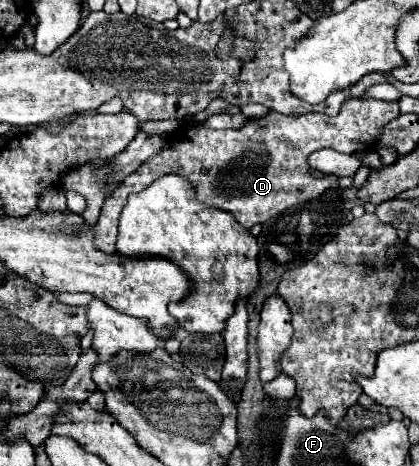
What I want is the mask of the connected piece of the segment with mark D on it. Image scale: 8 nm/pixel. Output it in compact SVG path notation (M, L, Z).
M347 99L337 117L325 113L283 115L269 111L265 117L249 119L241 129L211 129L205 123L185 125L165 139L161 151L149 157L135 173L131 173L103 203L99 221L95 225L93 245L103 253L117 253L117 225L121 209L131 193L139 193L149 187L159 175L175 173L185 177L201 203L231 213L239 225L251 229L257 223L265 223L283 211L317 199L331 189L339 189L337 175L313 177L313 169L307 157L323 147L331 147L339 153L359 153L375 149L379 131L397 115L399 103L379 99Z

